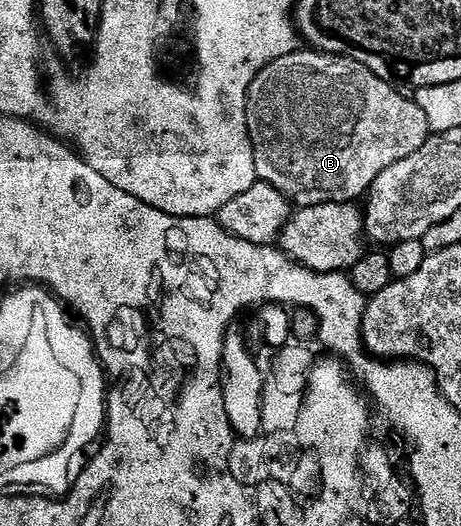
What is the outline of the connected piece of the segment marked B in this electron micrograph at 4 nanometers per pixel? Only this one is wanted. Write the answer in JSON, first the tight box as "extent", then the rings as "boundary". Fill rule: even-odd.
{"extent":[244,47,432,206],"boundary":[[[302,47],[297,53],[286,53],[282,57],[267,60],[263,65],[266,66],[251,79],[250,90],[247,91],[246,102],[244,102],[246,110],[244,124],[250,132],[250,142],[254,152],[254,172],[257,180],[270,184],[283,196],[292,199],[295,206],[354,203],[365,198],[379,175],[388,171],[388,167],[392,167],[392,163],[400,163],[400,159],[408,159],[408,155],[412,155],[412,151],[420,151],[420,147],[424,147],[424,143],[432,136],[428,115],[424,115],[424,111],[420,111],[417,100],[410,98],[409,101],[404,94],[397,93],[397,91],[402,91],[395,88],[391,82],[380,79],[380,75],[368,71],[368,67],[364,67],[364,63],[356,63],[356,59],[338,57],[334,53],[324,53],[309,47]]]}

